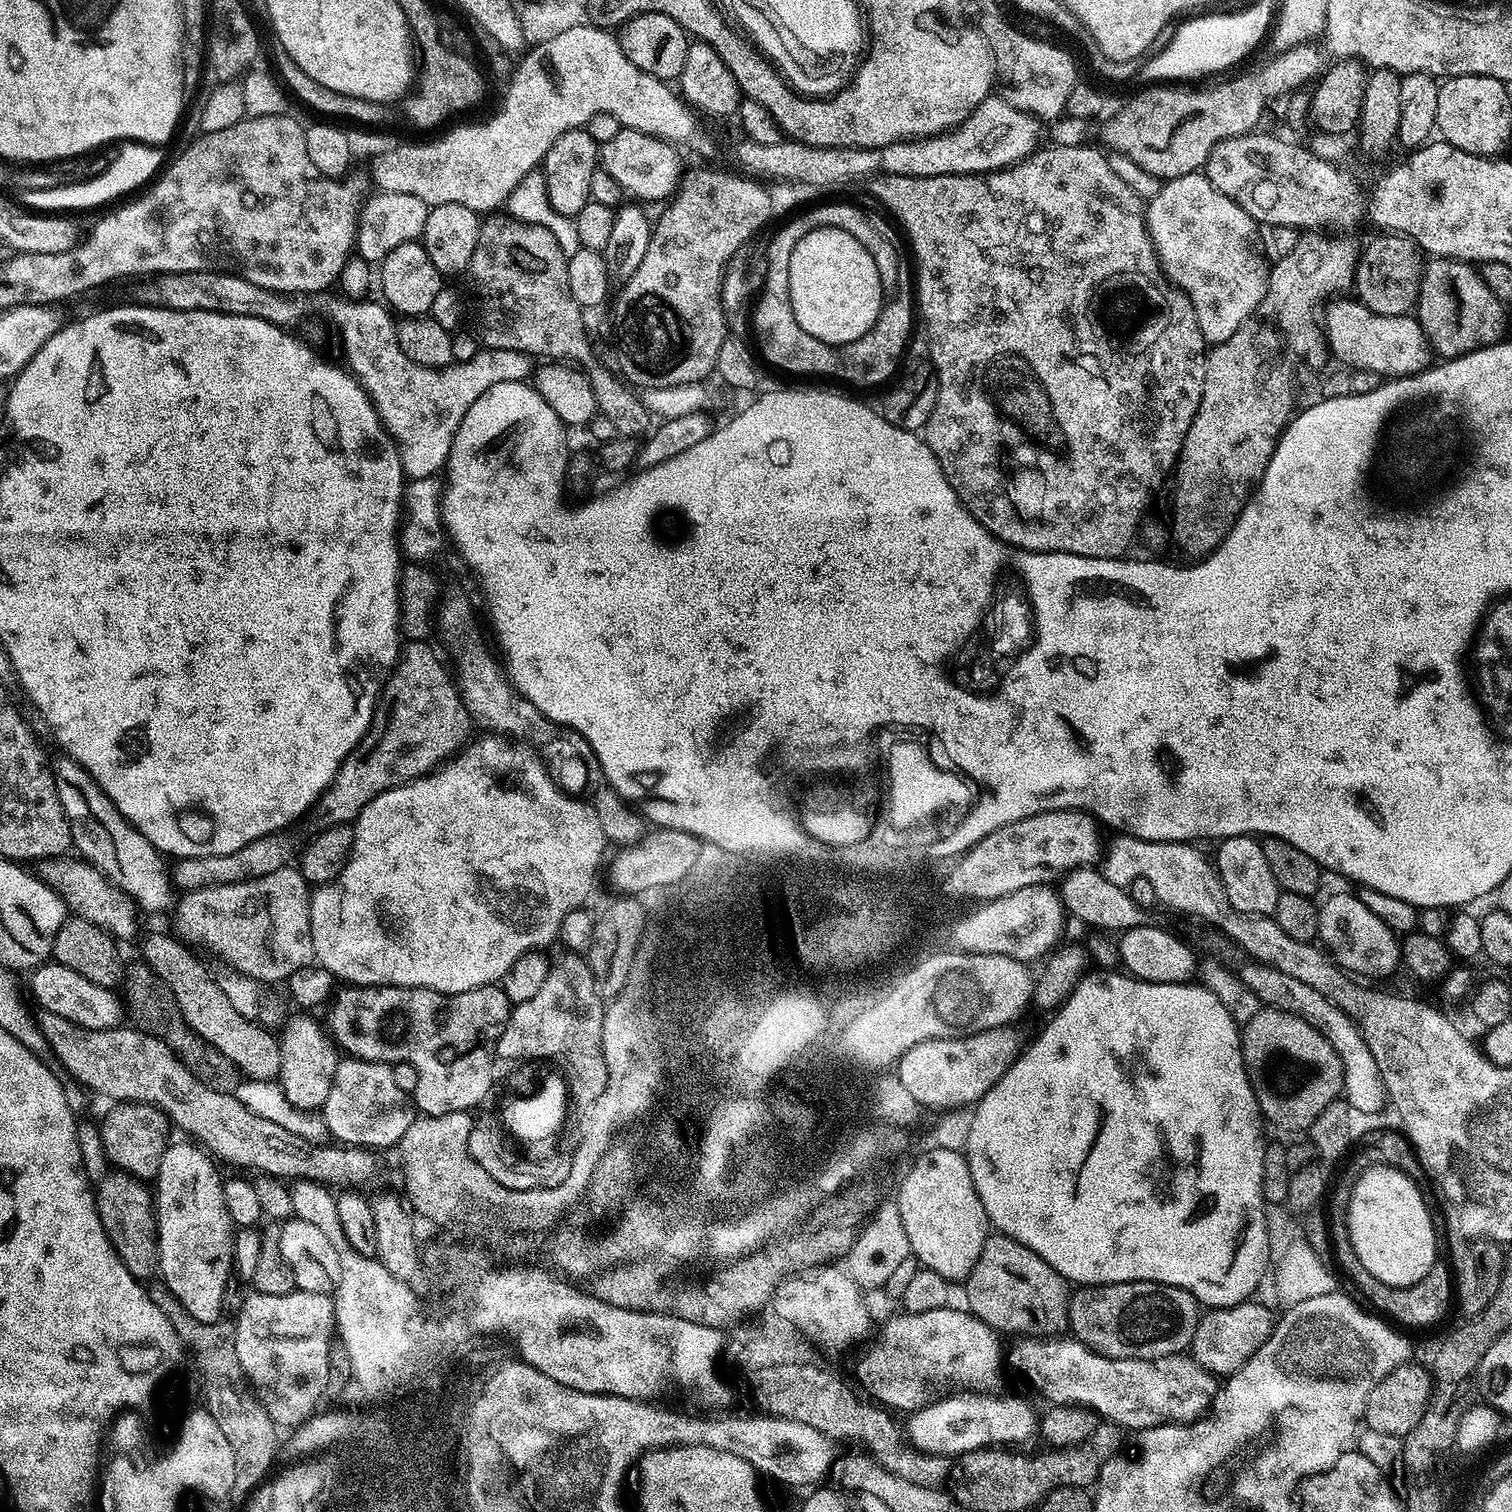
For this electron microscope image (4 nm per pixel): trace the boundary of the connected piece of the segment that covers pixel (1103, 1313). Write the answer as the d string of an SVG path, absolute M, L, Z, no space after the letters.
M1149 1280L1080 1286L1068 1302L1071 1335L1112 1359L1156 1359L1183 1353L1191 1345L1201 1315L1198 1301L1186 1289Z

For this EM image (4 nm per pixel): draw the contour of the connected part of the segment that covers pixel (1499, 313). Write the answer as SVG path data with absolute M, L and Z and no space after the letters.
M1437 256L1423 265L1420 274L1420 298L1416 301L1414 315L1420 321L1428 347L1437 357L1452 359L1501 343L1505 339L1504 312L1505 305L1498 298L1494 298L1494 294L1490 294L1490 286L1482 282L1479 271L1471 263L1451 260L1449 256Z

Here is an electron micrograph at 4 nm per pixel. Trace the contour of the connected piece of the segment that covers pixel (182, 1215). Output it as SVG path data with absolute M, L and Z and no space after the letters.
M169 1143L164 1151L164 1166L158 1170L154 1181L156 1239L160 1241L159 1275L187 1312L201 1322L210 1323L221 1319L224 1295L228 1292L228 1275L231 1277L234 1272L234 1225L226 1210L224 1180L216 1169L217 1161L203 1147L192 1144Z

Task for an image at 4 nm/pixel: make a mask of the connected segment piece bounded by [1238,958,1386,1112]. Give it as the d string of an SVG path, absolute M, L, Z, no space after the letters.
M1251 958L1245 959L1243 961L1245 964L1238 968L1238 975L1242 983L1245 983L1246 986L1254 992L1260 999L1261 1005L1266 1008L1277 1008L1278 1010L1282 1010L1286 1014L1294 1014L1296 1016L1302 1017L1306 1022L1310 1022L1311 1024L1317 1025L1321 1032L1323 1032L1324 1037L1330 1042L1330 1046L1334 1046L1334 1050L1340 1056L1340 1061L1342 1062L1342 1070L1344 1071L1344 1091L1342 1093L1343 1099L1348 1101L1350 1106L1354 1106L1354 1110L1362 1110L1363 1112L1374 1112L1377 1111L1381 1106L1380 1103L1385 1103L1386 1093L1384 1090L1384 1083L1382 1082L1382 1074L1378 1070L1378 1062L1374 1062L1374 1054L1370 1050L1370 1046L1364 1040L1363 1031L1359 1027L1356 1028L1351 1024L1350 1021L1347 1020L1346 1017L1343 1016L1342 1013L1339 1012L1338 1009L1335 1008L1334 1005L1331 1004L1329 997L1325 995L1323 992L1319 992L1318 990L1314 990L1314 986L1306 986L1306 982L1298 982L1298 978L1290 978L1290 974L1282 974L1282 970L1278 970L1274 966L1266 966L1261 960L1253 960Z

